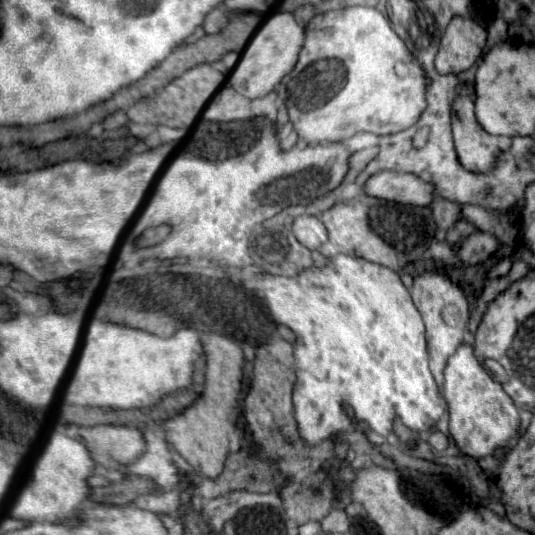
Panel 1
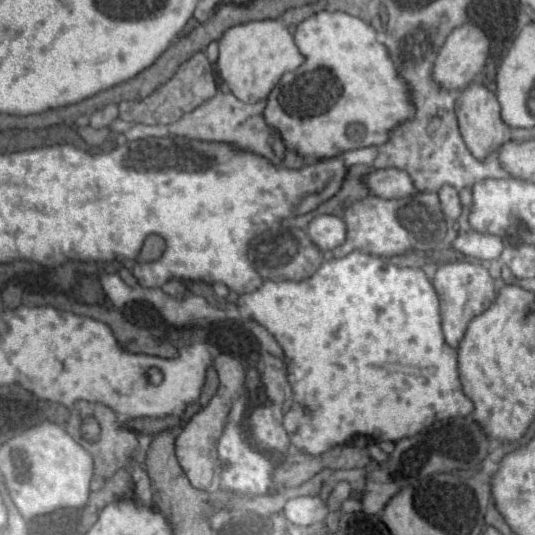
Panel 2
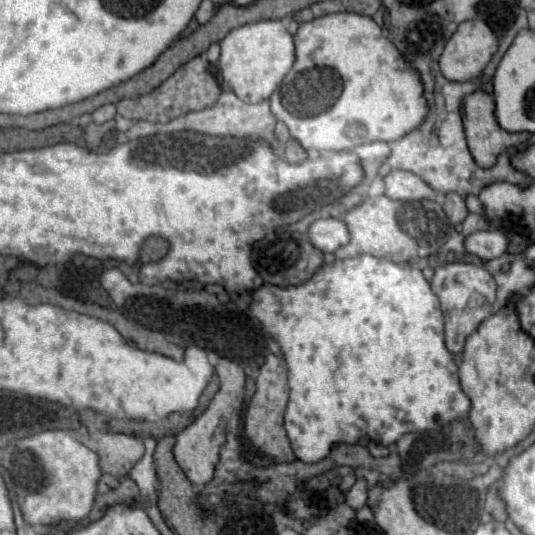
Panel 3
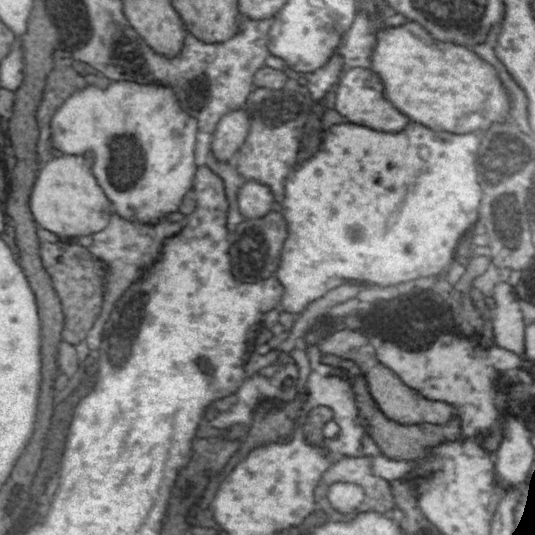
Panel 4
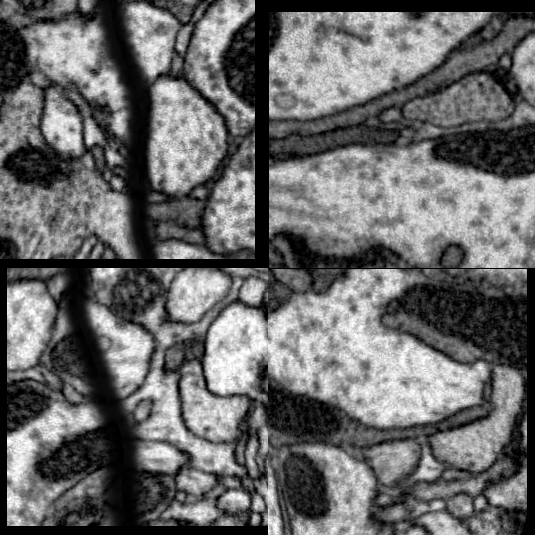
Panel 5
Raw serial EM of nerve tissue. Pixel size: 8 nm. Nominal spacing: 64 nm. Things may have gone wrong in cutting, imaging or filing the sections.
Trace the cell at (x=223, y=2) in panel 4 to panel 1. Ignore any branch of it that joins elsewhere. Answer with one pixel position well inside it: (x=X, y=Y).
(x=476, y=148)

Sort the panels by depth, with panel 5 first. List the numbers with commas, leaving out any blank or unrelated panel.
5, 1, 3, 2, 4

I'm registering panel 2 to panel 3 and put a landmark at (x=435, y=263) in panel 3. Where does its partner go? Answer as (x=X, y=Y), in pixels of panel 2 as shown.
(x=435, y=263)

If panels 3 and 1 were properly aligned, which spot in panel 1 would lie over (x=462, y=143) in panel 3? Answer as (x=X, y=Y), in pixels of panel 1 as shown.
(x=448, y=140)

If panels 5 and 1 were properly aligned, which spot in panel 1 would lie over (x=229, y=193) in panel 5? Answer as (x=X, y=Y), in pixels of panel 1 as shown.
(x=526, y=462)

